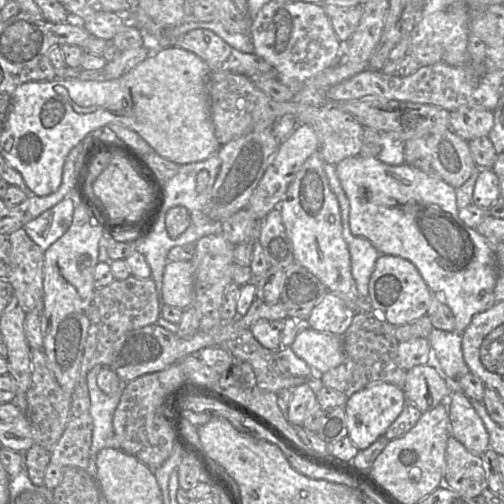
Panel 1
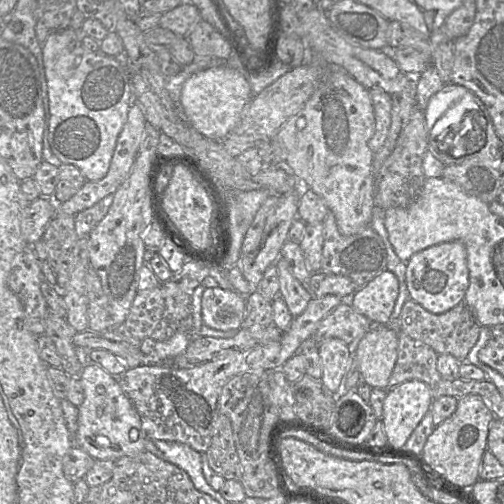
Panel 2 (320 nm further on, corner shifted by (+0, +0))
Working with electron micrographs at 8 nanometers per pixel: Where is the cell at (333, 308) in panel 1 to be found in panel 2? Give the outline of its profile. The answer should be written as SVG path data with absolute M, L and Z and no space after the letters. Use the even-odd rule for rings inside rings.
M385 271L347 299L347 302L373 324L389 324L399 294L399 280Z

